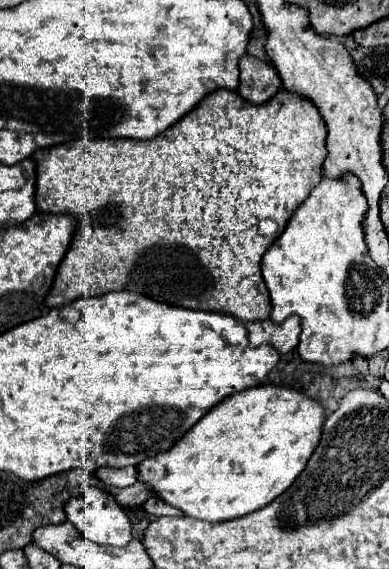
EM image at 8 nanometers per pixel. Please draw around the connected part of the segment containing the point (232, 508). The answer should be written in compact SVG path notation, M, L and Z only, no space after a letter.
M260 385L214 405L164 453L164 473L154 475L154 481L152 459L144 459L136 469L144 485L188 517L210 523L238 519L268 505L292 485L320 441L324 417L318 401L288 387Z

